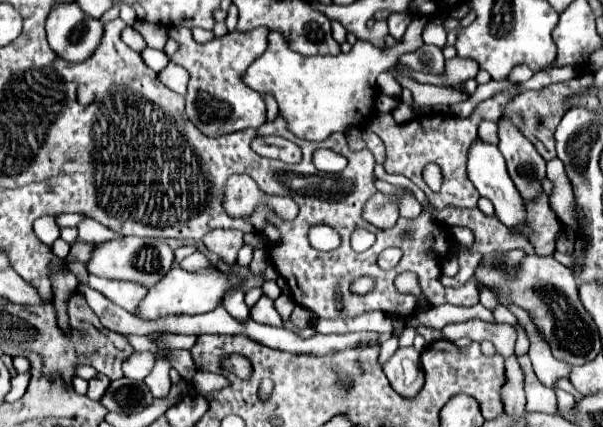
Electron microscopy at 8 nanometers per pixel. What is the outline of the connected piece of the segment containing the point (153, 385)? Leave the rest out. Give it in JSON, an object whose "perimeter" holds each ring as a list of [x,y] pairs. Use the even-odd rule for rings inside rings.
{"perimeter":[[[157,359],[153,371],[145,377],[144,382],[149,385],[149,389],[155,397],[167,397],[167,393],[171,389],[169,369],[171,369],[171,365],[165,359]]]}

